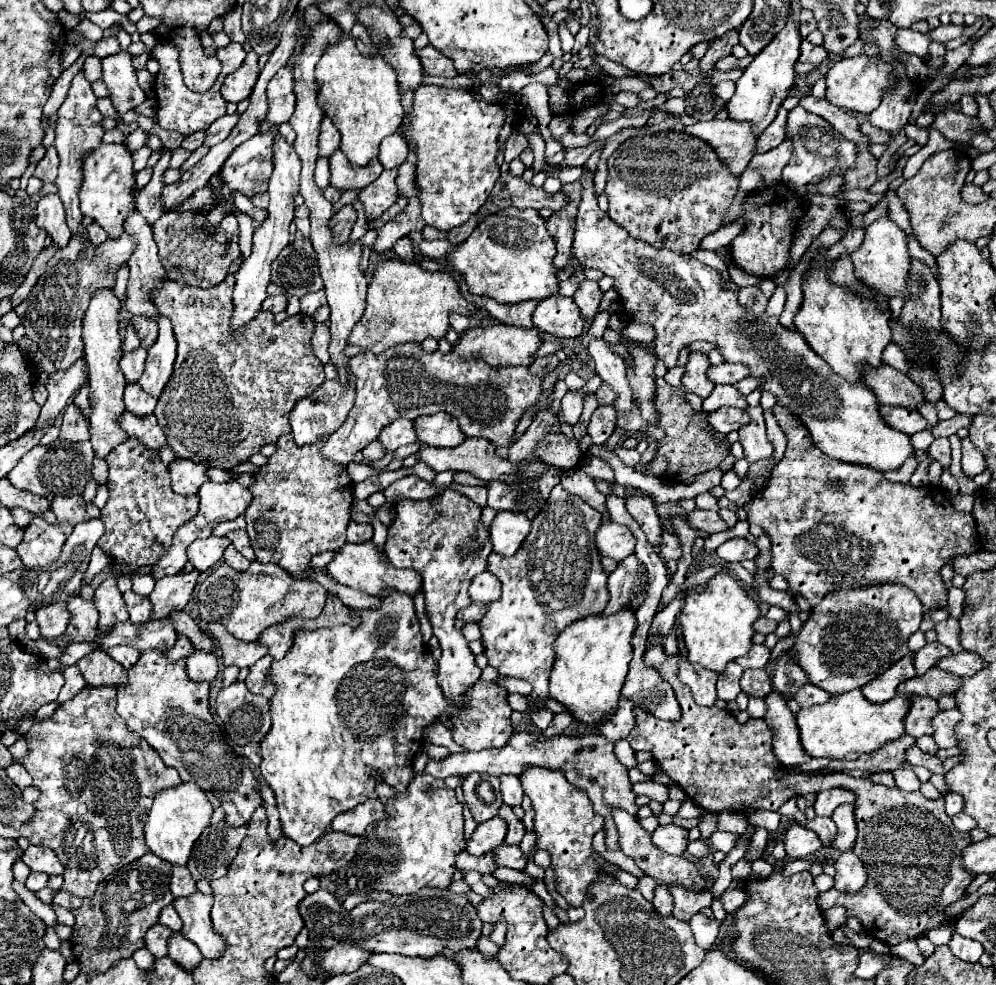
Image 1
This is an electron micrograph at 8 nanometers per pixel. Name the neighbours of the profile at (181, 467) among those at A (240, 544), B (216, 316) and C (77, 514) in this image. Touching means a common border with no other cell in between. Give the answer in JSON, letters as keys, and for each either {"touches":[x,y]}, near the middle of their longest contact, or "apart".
{"A":"apart","B":{"touches":[193,461]},"C":"apart"}

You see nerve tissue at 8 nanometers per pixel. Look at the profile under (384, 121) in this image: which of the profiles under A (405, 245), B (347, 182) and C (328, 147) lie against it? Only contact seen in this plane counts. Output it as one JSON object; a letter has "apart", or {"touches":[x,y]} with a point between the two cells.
{"A":"apart","B":{"touches":[352,161]},"C":{"touches":[335,127]}}

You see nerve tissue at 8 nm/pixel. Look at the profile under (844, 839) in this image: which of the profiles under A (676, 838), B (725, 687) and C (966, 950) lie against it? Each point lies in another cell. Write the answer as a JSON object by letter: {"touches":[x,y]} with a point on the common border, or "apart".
{"A":"apart","B":"apart","C":"apart"}

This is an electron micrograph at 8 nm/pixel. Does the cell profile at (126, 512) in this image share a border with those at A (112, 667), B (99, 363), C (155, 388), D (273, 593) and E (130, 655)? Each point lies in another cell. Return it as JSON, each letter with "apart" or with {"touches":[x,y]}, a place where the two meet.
{"A":"apart","B":{"touches":[115,447]},"C":"apart","D":"apart","E":"apart"}

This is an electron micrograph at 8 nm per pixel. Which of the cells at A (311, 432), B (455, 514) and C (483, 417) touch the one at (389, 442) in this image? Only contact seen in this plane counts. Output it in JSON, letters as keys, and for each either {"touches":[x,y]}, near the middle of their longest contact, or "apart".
{"A":"apart","B":"apart","C":{"touches":[391,422]}}

